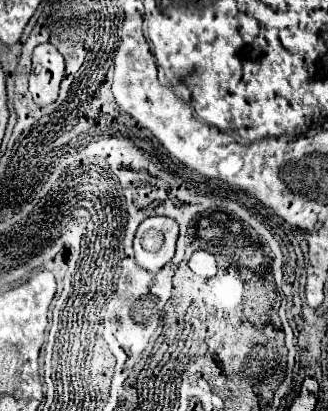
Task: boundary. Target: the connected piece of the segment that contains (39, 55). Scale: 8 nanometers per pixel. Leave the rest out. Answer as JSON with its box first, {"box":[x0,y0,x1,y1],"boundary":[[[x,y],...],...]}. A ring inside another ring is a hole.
{"box":[29,43,63,105],"boundary":[[[49,43],[35,47],[33,69],[29,75],[29,91],[37,105],[49,105],[57,99],[59,83],[63,79],[63,55]]]}

